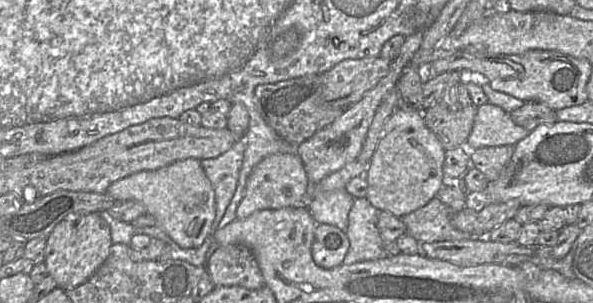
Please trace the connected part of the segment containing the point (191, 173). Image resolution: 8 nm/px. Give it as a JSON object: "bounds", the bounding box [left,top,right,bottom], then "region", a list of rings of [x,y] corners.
{"bounds":[108,158,216,248],"region":[[[189,158],[153,171],[134,173],[112,183],[108,194],[118,202],[138,201],[156,219],[156,225],[182,248],[197,248],[210,234],[216,215],[214,188],[200,160]]]}

